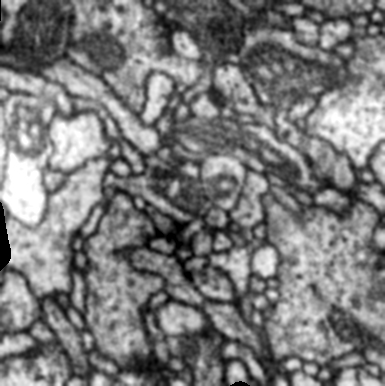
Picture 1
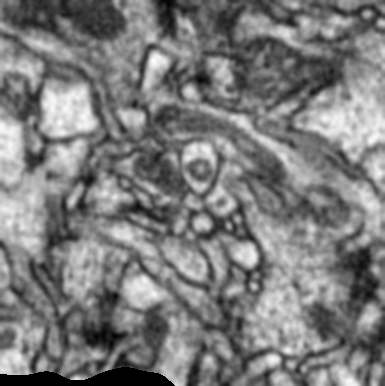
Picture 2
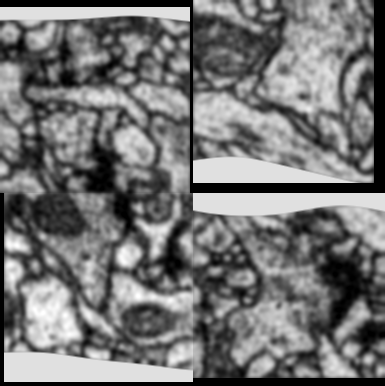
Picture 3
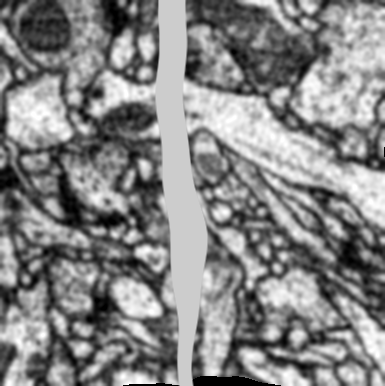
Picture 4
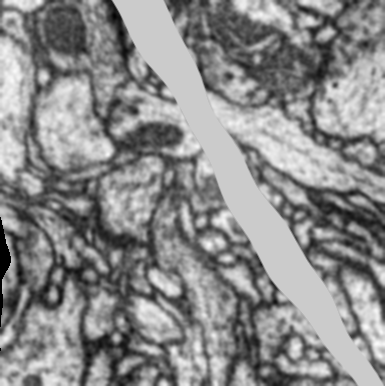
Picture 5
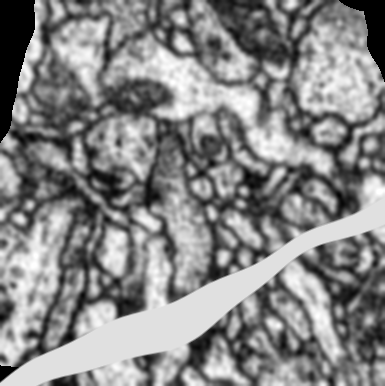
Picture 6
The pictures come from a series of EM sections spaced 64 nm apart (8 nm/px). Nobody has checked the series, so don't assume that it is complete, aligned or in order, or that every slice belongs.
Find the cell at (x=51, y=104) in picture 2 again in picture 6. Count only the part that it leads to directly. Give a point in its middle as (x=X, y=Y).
(x=80, y=43)

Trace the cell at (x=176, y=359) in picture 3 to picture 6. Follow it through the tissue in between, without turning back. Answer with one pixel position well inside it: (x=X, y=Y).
(x=206, y=138)

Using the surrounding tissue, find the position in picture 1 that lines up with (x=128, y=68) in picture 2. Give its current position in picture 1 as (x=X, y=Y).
(x=131, y=93)

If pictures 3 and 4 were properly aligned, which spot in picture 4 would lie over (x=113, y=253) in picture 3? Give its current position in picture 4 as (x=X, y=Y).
(x=105, y=61)

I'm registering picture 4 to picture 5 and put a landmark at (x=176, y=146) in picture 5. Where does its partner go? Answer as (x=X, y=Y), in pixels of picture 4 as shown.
(x=137, y=131)

